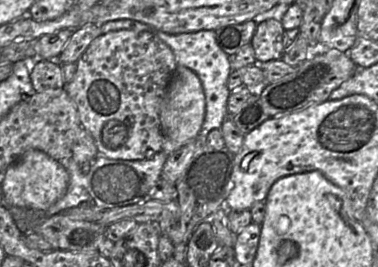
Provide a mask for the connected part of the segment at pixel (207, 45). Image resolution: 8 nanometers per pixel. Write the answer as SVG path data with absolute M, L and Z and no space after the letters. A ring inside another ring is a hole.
M131 19L113 20L100 26L102 34L121 29L147 31L157 35L173 51L177 65L185 66L197 74L205 94L205 116L201 130L197 136L200 146L201 144L203 145L209 132L213 129L220 129L225 118L231 117L227 109L227 102L231 93L228 89L228 77L233 71L231 57L219 47L216 41L215 30L169 34L151 25Z

